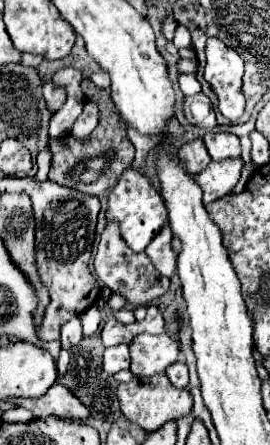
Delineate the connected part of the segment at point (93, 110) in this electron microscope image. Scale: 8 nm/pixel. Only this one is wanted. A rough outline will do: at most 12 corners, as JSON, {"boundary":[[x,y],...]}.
{"boundary":[[85,102],[71,134],[83,140],[97,126],[97,104]]}

